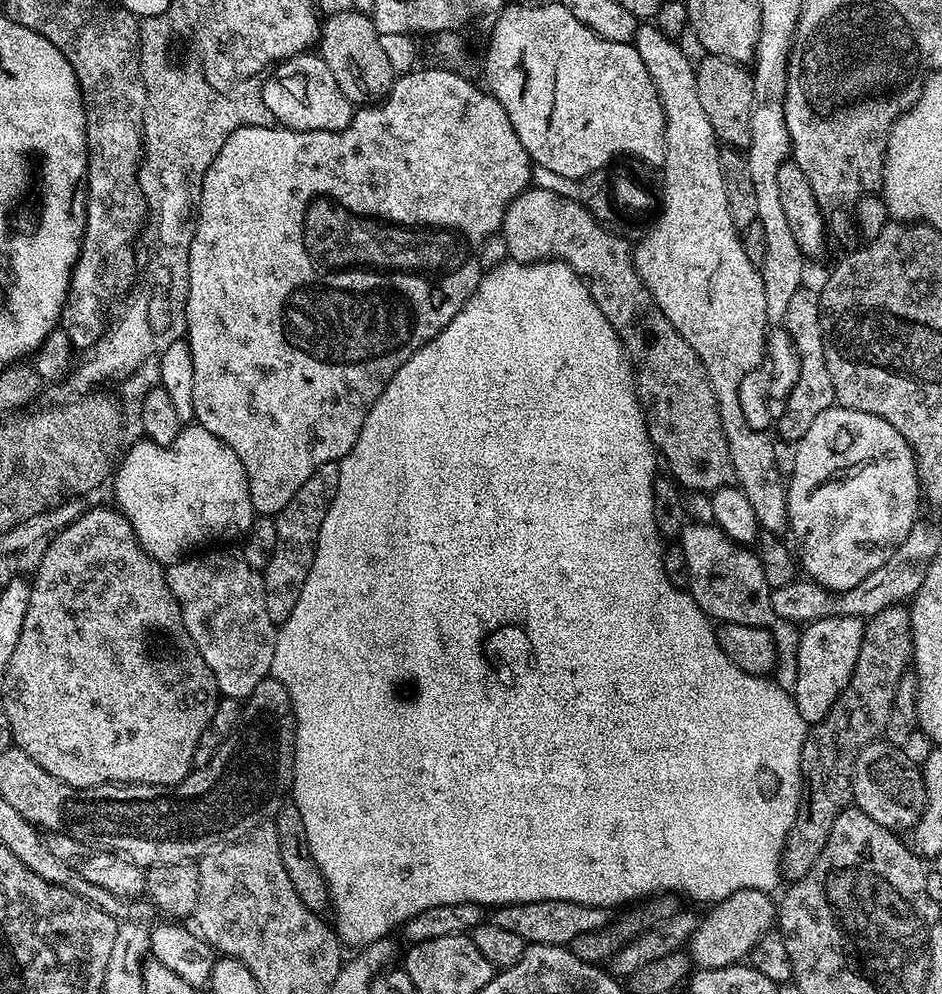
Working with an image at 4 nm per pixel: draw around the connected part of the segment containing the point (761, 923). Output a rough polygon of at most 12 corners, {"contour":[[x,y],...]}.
{"contour":[[738,890],[688,943],[693,965],[747,959],[778,916],[775,899]]}

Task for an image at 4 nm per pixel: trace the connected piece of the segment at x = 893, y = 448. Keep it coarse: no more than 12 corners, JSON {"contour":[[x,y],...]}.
{"contour":[[822,410],[798,441],[790,532],[851,590],[918,523],[916,454],[882,417]]}

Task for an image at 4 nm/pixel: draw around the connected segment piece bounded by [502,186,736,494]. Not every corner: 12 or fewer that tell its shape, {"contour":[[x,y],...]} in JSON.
{"contour":[[529,186],[513,261],[560,260],[632,365],[648,440],[681,489],[735,481],[710,378],[629,241]]}

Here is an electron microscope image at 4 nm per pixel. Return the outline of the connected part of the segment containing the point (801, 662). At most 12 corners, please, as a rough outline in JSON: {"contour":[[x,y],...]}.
{"contour":[[822,617],[800,633],[798,714],[830,714],[854,674],[865,621]]}

